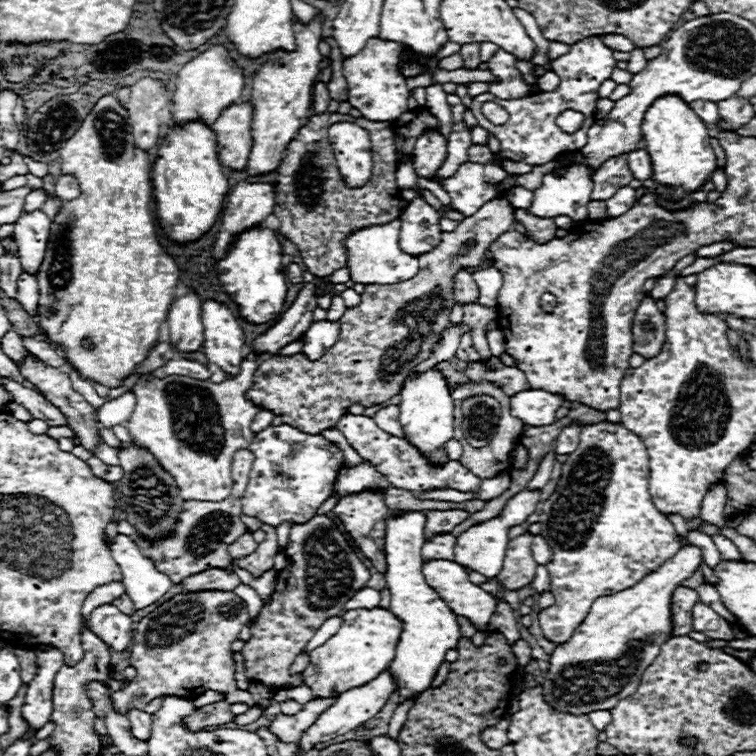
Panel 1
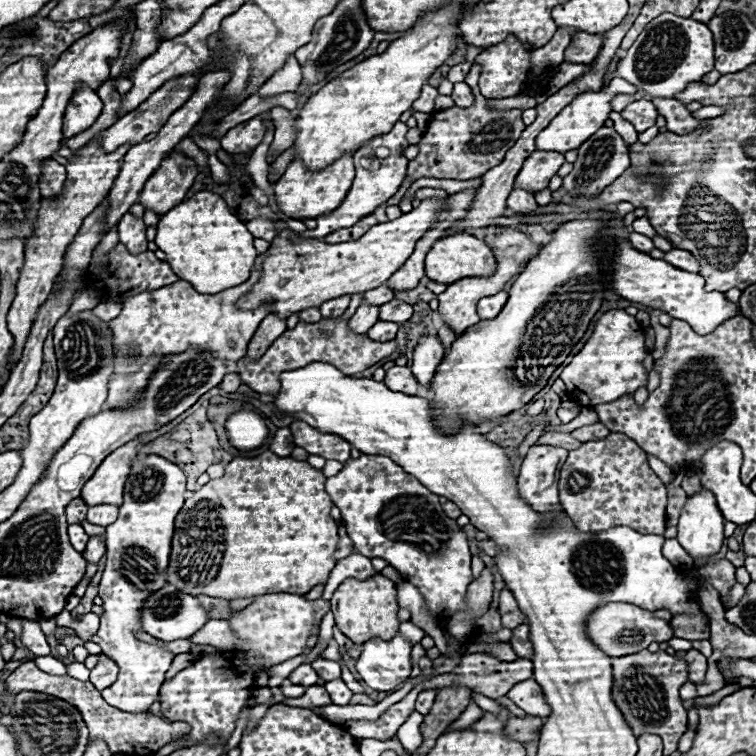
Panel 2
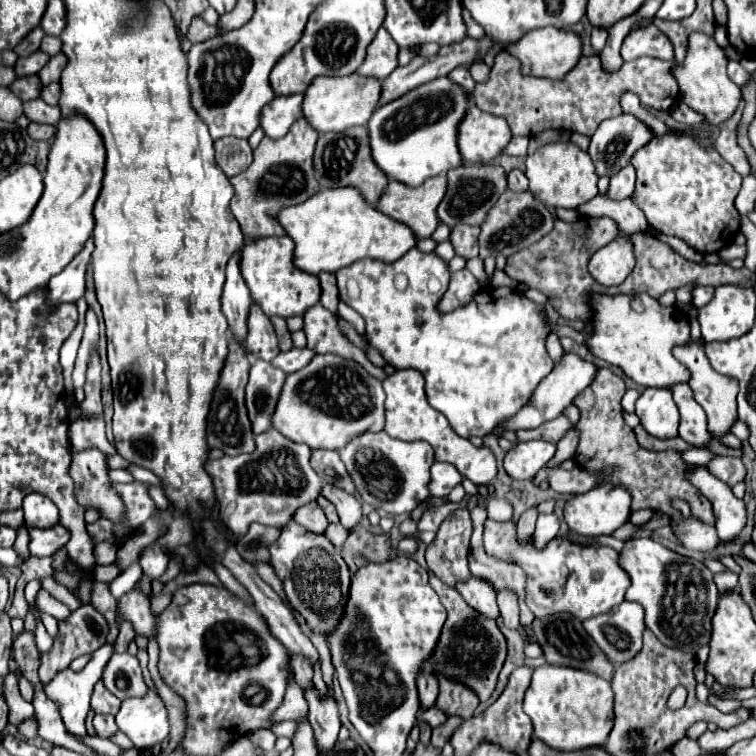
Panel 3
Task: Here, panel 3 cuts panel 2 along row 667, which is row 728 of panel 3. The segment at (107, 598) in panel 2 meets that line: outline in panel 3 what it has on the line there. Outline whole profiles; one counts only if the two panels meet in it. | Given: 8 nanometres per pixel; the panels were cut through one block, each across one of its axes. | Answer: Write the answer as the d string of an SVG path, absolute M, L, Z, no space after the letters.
M152 690L144 698L122 702L115 721L120 732L130 738L139 750L150 750L170 734L168 710Z

